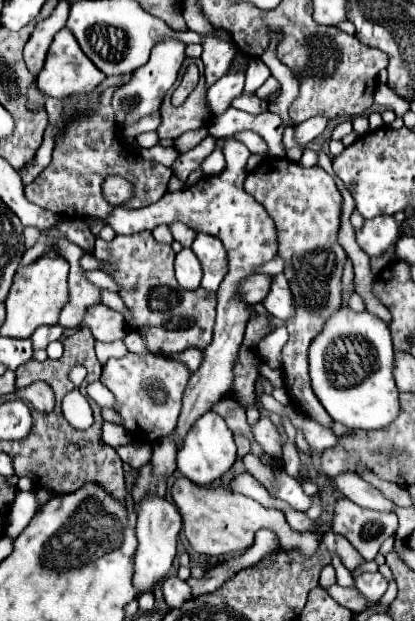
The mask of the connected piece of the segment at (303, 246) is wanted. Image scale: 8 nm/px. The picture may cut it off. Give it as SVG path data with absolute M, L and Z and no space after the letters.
M264 158L244 182L246 192L250 192L258 202L262 202L276 222L278 230L278 254L286 260L284 276L290 280L294 292L296 316L286 320L290 340L282 350L282 368L286 374L286 390L292 404L298 404L304 414L330 428L332 420L326 416L326 410L314 396L308 376L308 348L310 340L322 332L322 324L336 312L340 306L342 290L342 270L346 252L338 244L338 226L340 226L340 202L342 196L332 180L322 168L302 168L300 164L288 158Z

